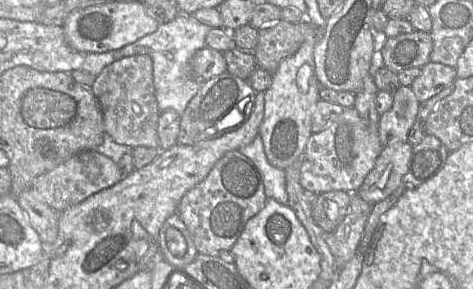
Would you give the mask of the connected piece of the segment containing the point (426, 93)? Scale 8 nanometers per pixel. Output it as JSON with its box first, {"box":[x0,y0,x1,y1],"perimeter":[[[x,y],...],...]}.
{"box":[411,61,457,103],"perimeter":[[[430,61],[421,68],[421,74],[411,88],[421,103],[449,87],[456,78],[457,71],[454,67]]]}

